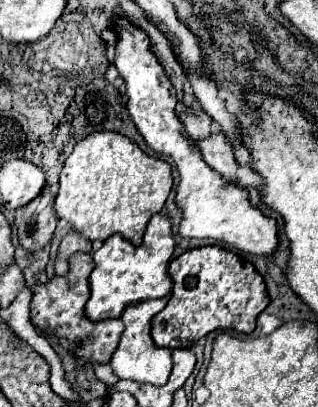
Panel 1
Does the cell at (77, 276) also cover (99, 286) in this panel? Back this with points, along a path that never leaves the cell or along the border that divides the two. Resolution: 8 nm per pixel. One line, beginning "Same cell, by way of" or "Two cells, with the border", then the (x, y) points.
Two cells, with the border (92, 253), (94, 269), (92, 269), (89, 276), (90, 298), (85, 306), (86, 317), (90, 321), (120, 318)

